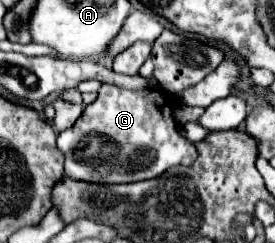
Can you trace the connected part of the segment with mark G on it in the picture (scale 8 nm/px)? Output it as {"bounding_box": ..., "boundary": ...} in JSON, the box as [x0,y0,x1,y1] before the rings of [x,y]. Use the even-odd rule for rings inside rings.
{"bounding_box":[57,84,197,184],"boundary":[[[103,84],[99,90],[99,96],[93,104],[89,104],[83,112],[83,118],[79,118],[75,122],[75,126],[67,128],[65,132],[61,132],[61,136],[57,138],[57,146],[65,152],[65,174],[73,180],[83,180],[83,182],[101,182],[101,184],[127,184],[127,182],[139,182],[139,180],[149,180],[149,178],[157,178],[161,176],[165,170],[169,170],[171,166],[179,166],[179,164],[193,164],[197,158],[197,150],[193,146],[193,142],[189,142],[187,138],[183,138],[175,126],[175,120],[171,116],[171,112],[159,112],[159,92],[157,90],[127,90],[127,88],[119,88],[119,86],[111,86],[111,84]],[[87,136],[107,136],[113,146],[117,148],[117,154],[109,160],[103,162],[81,162],[75,154],[75,150],[81,148],[81,142]],[[135,152],[153,152],[155,160],[149,166],[139,166],[135,164],[131,158]]]}

